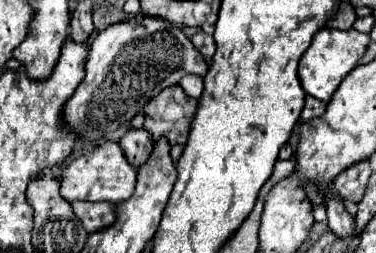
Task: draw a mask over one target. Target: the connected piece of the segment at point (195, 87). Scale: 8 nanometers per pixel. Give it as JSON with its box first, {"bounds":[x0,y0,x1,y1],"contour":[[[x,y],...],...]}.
{"bounds":[180,74,204,100],"contour":[[[186,74],[186,76],[182,76],[180,86],[184,88],[184,92],[186,92],[188,96],[192,96],[192,98],[196,98],[196,100],[198,100],[200,92],[204,90],[202,78],[200,78],[200,76],[194,76],[194,74]]]}

